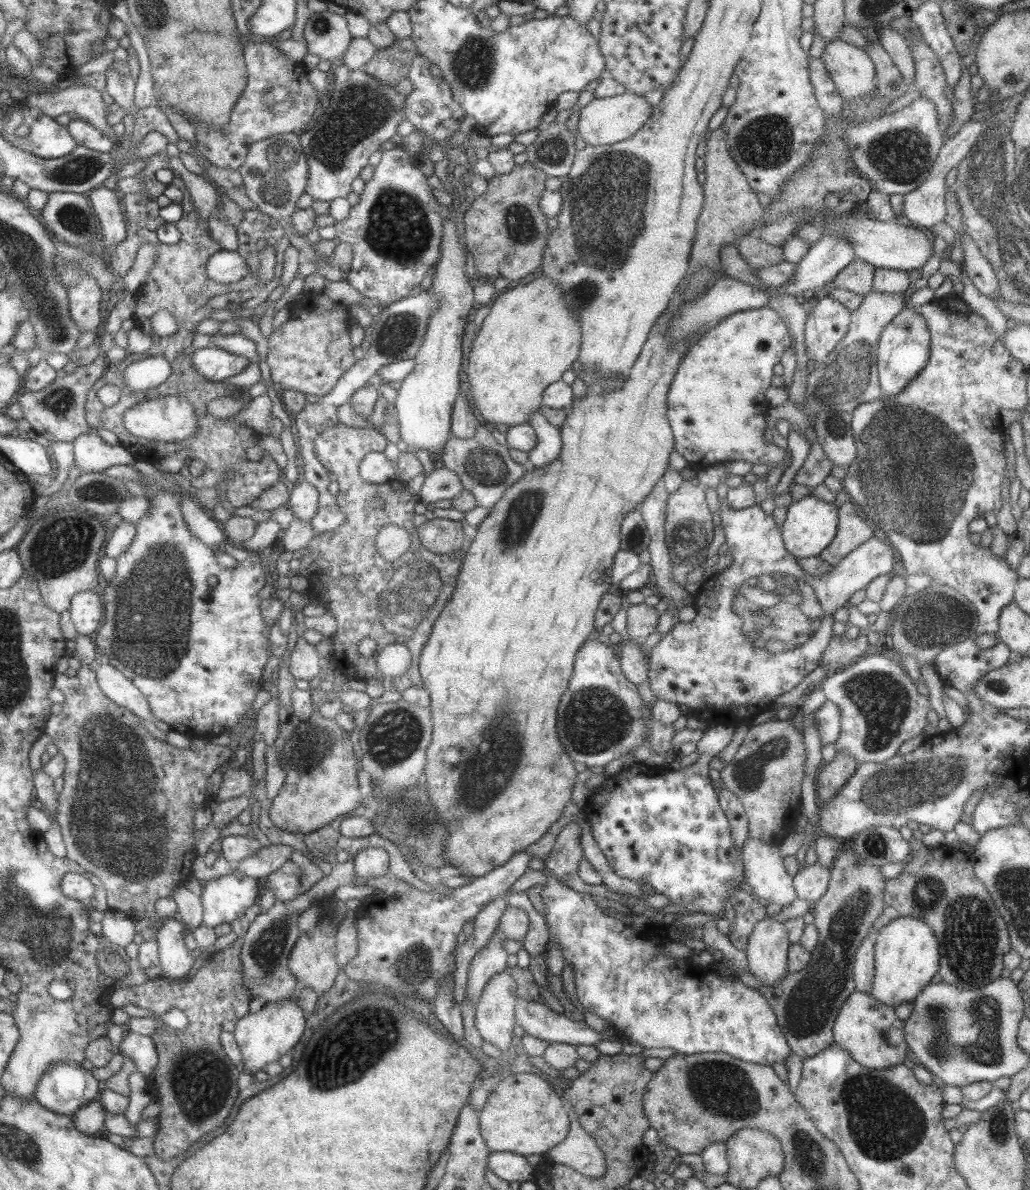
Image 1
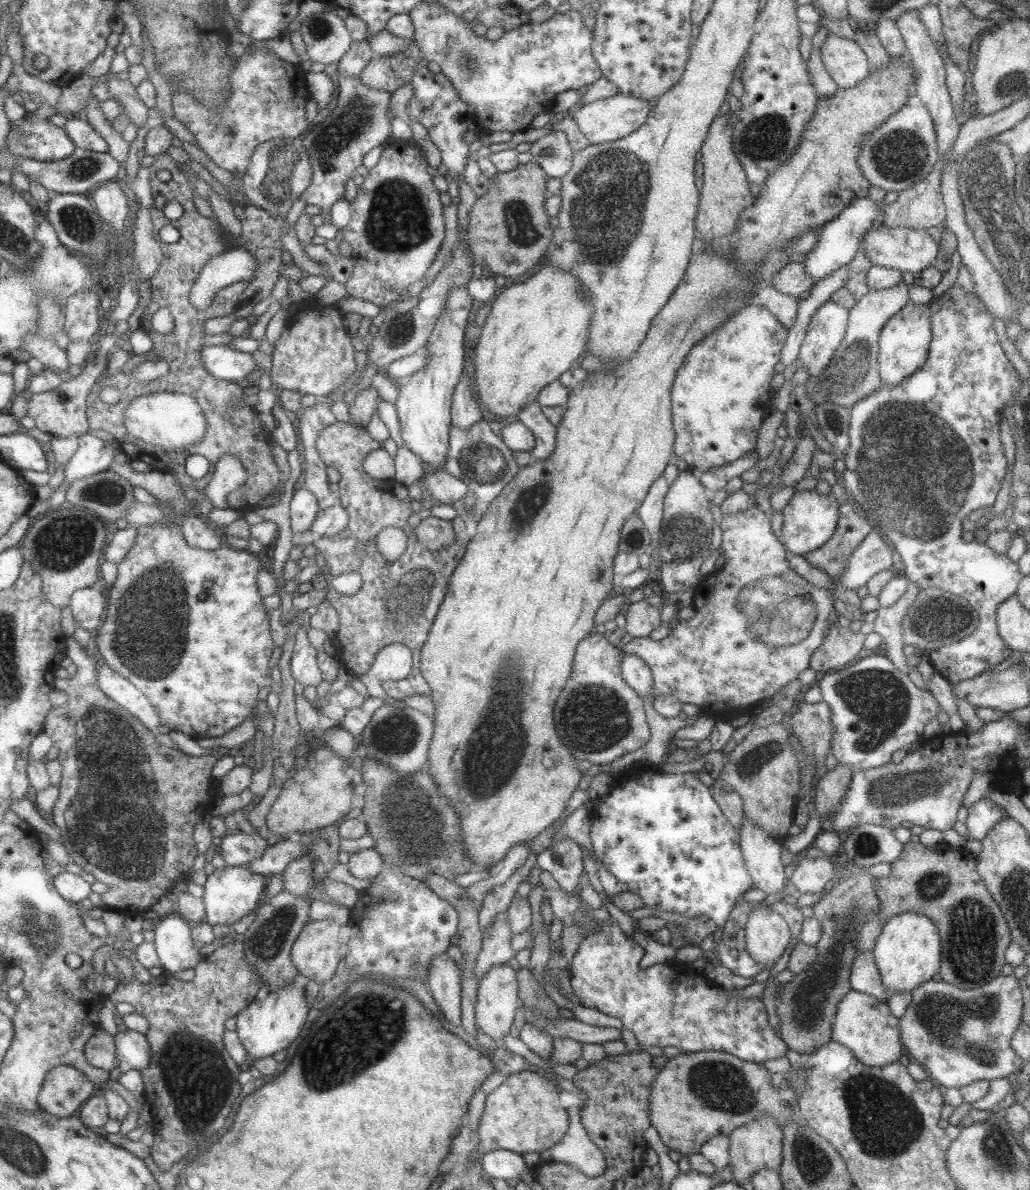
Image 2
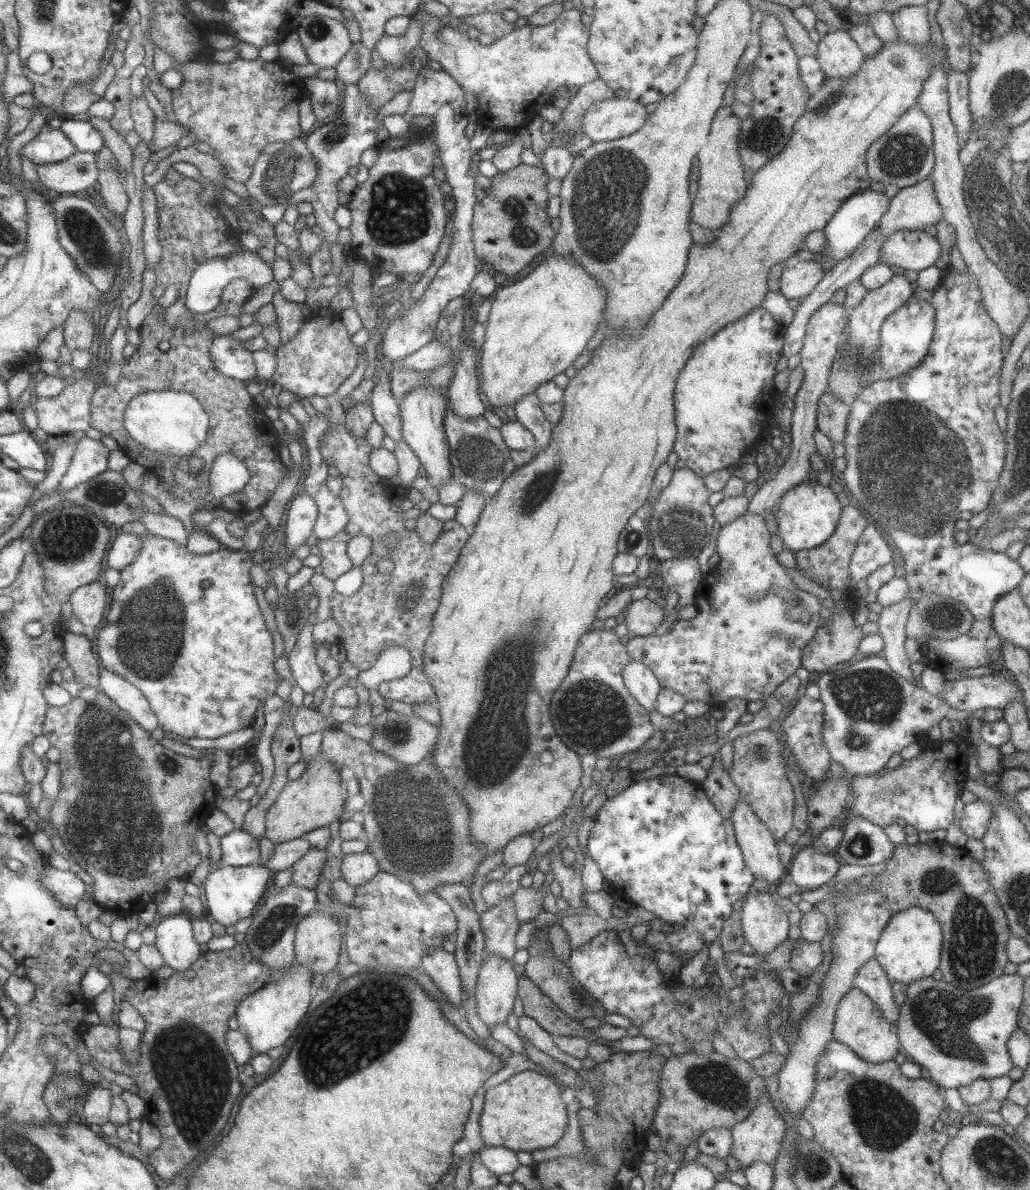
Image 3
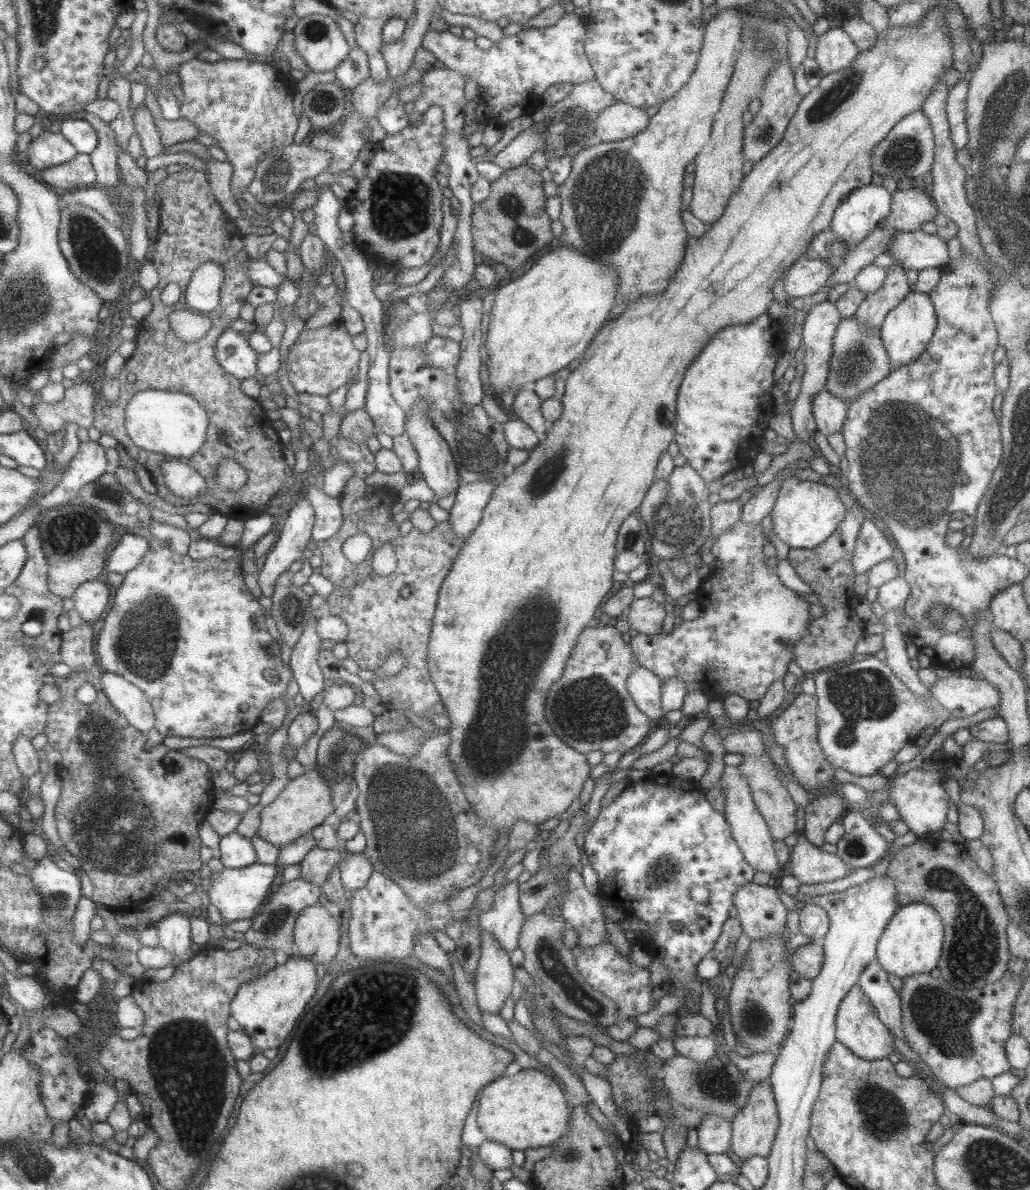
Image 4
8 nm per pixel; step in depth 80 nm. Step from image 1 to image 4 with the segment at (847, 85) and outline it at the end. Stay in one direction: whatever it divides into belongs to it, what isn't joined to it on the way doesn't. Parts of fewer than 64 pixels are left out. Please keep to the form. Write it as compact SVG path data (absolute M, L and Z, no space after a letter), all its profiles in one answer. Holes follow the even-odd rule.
M835 27L822 35L816 35L814 60L824 73L842 72L859 52L851 37L841 28Z

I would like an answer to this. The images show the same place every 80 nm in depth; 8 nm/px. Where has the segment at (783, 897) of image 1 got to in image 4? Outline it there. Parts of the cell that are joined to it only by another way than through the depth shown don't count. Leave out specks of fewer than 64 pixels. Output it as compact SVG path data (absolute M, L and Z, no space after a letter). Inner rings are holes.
M724 766L722 775L718 778L718 788L724 798L723 814L729 825L731 836L737 843L739 850L743 853L743 858L748 865L756 871L765 871L769 875L775 876L781 868L778 862L775 849L773 848L774 839L771 838L765 819L759 814L750 788L743 775L740 775L739 766Z

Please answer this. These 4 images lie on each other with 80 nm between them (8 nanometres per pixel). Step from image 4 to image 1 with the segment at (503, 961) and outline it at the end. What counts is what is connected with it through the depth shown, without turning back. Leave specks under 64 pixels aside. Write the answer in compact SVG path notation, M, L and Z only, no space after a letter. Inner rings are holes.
M506 969L486 982L474 1004L474 1026L480 1038L502 1053L511 1049L511 1036L516 1026L514 1008L518 999L515 981Z

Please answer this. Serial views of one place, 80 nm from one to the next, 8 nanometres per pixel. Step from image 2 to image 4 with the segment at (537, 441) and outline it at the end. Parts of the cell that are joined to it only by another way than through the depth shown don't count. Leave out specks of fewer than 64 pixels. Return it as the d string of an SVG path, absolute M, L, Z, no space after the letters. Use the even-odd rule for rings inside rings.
M531 387L521 388L514 394L512 403L512 411L516 414L518 420L527 424L533 433L539 434L543 440L543 432L545 434L548 423L543 419L540 402L542 398L537 396L537 393Z

